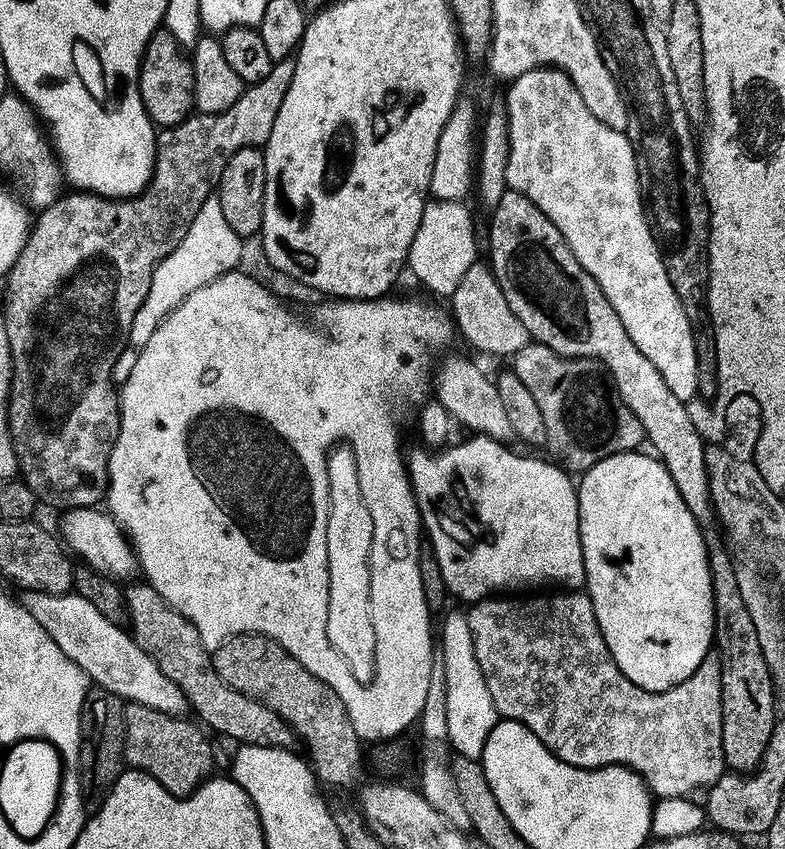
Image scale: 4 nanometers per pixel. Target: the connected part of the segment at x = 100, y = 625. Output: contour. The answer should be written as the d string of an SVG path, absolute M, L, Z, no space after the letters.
M75 590L46 594L46 598L52 602L27 604L24 609L34 617L38 626L42 626L42 630L46 630L46 634L50 634L50 638L54 638L54 642L58 642L58 650L77 664L95 687L113 692L125 702L150 706L171 716L179 716L185 711L186 701L180 687L158 670L156 663L136 645L125 629L123 632L120 624L102 618L102 614L94 610L94 605Z

